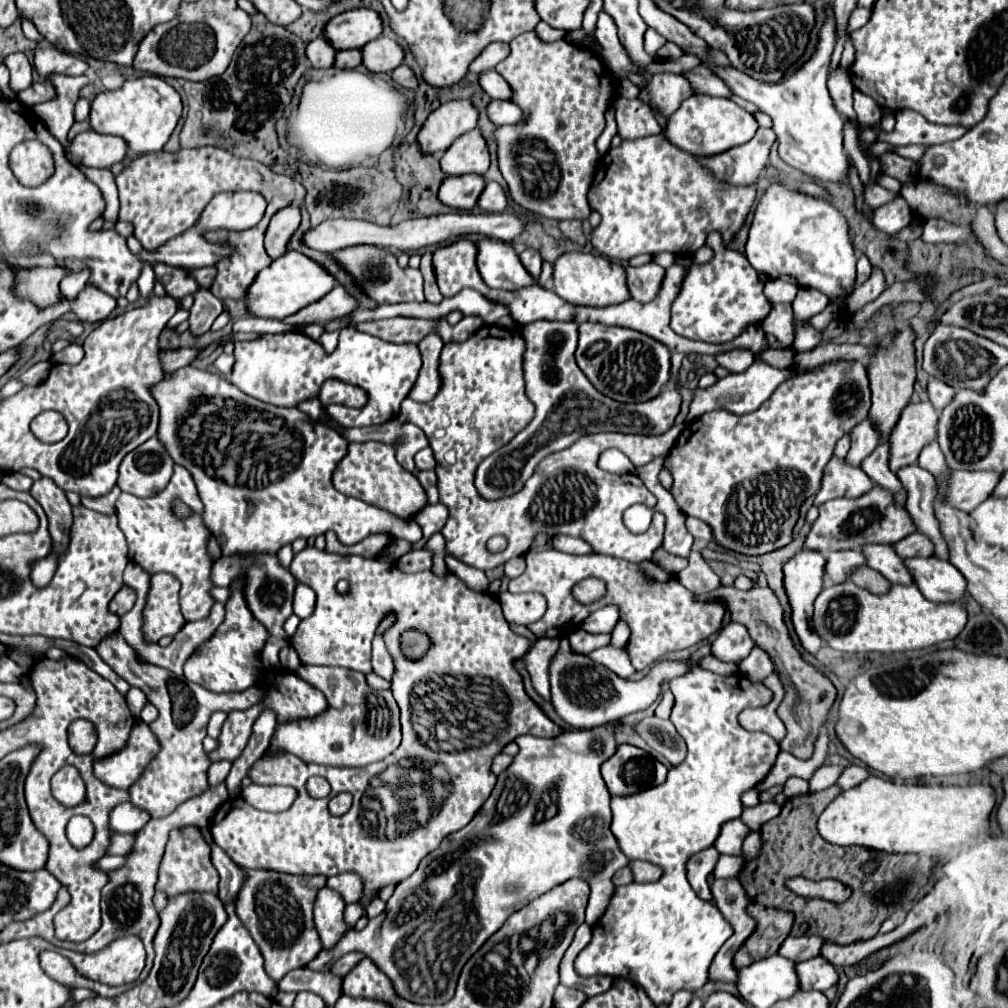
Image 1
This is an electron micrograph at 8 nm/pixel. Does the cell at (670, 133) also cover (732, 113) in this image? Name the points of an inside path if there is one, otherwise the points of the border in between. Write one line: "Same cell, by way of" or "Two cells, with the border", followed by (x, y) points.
Same cell, by way of (715, 114)

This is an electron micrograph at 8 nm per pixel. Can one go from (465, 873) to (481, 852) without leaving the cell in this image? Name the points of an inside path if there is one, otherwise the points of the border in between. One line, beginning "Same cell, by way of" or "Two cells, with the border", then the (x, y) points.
Same cell, by way of (465, 858)

